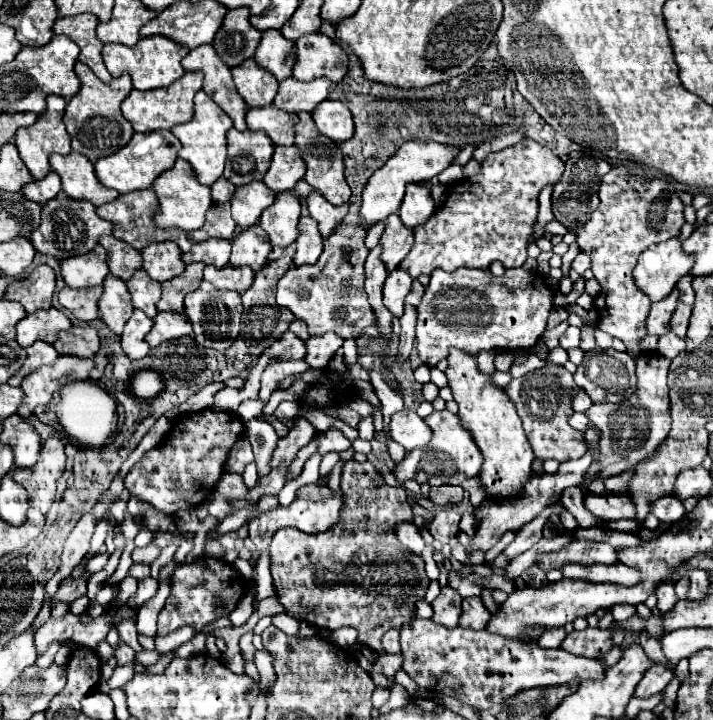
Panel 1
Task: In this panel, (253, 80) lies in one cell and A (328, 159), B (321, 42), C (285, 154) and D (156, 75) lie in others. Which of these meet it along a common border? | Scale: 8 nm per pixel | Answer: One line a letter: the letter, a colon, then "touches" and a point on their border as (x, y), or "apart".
A: apart
B: apart
C: apart
D: apart

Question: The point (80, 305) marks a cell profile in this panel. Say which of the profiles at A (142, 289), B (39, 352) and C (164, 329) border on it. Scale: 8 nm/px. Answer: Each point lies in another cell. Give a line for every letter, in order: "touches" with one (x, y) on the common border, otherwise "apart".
A: apart
B: apart
C: apart

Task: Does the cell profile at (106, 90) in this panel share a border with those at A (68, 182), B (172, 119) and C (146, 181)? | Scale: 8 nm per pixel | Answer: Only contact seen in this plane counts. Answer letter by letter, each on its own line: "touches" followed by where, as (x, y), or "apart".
A: touches (83, 154)
B: touches (123, 113)
C: touches (115, 152)

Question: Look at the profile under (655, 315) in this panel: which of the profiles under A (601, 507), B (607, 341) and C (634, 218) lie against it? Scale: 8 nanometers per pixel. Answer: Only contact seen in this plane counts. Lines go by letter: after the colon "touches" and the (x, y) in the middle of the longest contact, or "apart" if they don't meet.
A: apart
B: apart
C: touches (647, 317)

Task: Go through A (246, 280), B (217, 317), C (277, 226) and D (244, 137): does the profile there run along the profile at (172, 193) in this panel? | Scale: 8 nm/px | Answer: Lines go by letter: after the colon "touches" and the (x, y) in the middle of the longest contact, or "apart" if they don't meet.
A: apart
B: apart
C: apart
D: apart

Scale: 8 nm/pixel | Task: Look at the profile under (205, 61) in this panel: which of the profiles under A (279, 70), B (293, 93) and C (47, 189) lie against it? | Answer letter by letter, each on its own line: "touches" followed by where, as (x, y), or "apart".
A: apart
B: apart
C: apart

